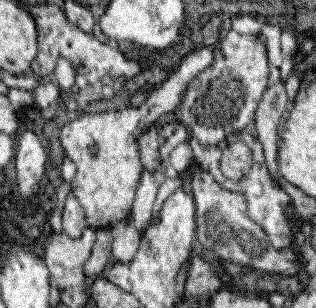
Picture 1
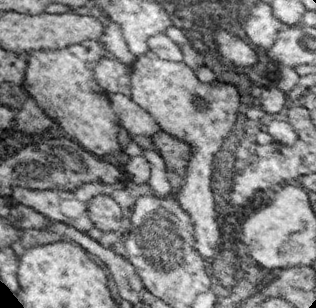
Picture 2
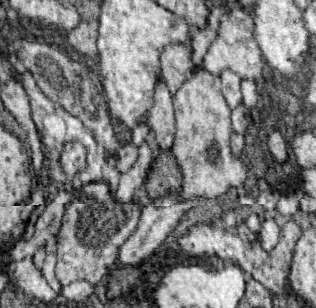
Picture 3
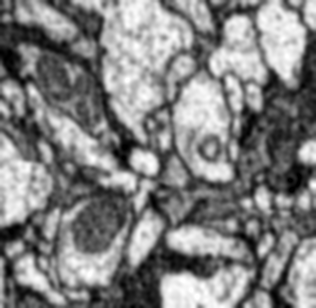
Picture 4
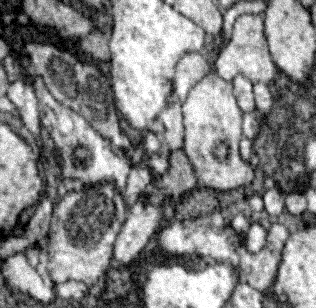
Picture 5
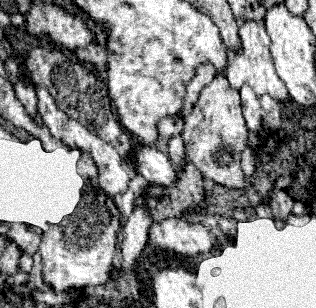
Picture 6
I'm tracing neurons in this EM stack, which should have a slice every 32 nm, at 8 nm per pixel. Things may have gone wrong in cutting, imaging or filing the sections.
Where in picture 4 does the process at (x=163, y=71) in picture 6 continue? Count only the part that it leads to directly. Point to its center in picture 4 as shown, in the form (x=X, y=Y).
(x=138, y=36)

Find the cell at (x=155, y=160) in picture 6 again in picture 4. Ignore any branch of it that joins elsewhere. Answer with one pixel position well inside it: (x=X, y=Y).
(x=147, y=164)

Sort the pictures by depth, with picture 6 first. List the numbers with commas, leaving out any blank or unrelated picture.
6, 4, 5, 3, 2, 1

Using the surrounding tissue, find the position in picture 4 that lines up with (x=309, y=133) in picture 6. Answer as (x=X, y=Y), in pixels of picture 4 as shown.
(x=292, y=120)

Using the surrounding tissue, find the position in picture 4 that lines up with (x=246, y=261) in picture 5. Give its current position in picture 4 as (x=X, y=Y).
(x=257, y=264)

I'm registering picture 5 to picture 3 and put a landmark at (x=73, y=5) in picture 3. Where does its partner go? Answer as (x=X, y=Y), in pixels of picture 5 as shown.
(x=87, y=7)

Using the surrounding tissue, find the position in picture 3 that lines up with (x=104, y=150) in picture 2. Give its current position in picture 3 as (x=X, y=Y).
(x=118, y=113)

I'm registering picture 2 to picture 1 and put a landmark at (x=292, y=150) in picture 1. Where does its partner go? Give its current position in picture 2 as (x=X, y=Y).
(x=79, y=266)

